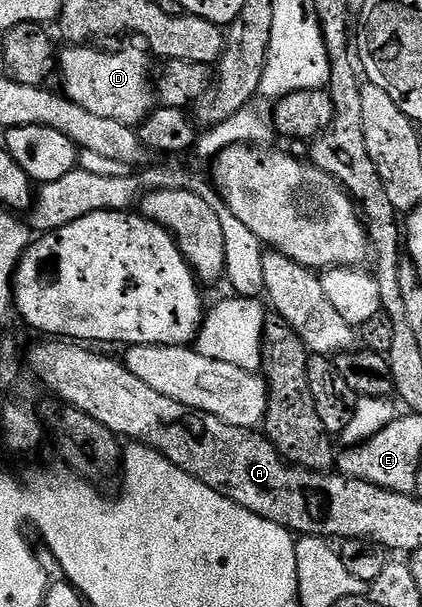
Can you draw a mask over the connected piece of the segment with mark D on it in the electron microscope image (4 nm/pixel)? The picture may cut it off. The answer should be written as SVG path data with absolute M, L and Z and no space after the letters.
M87 44L85 46L71 46L65 47L66 51L59 53L56 58L56 70L60 75L62 73L62 86L61 89L64 91L66 97L70 98L71 101L75 102L80 108L86 108L88 112L92 112L95 116L104 116L107 120L120 120L125 126L137 127L143 122L150 111L155 109L156 106L156 86L152 81L152 70L150 74L150 61L152 61L151 55L147 53L145 49L142 50L118 50L115 54L105 54L104 51L98 50L102 48L95 48L93 45Z

